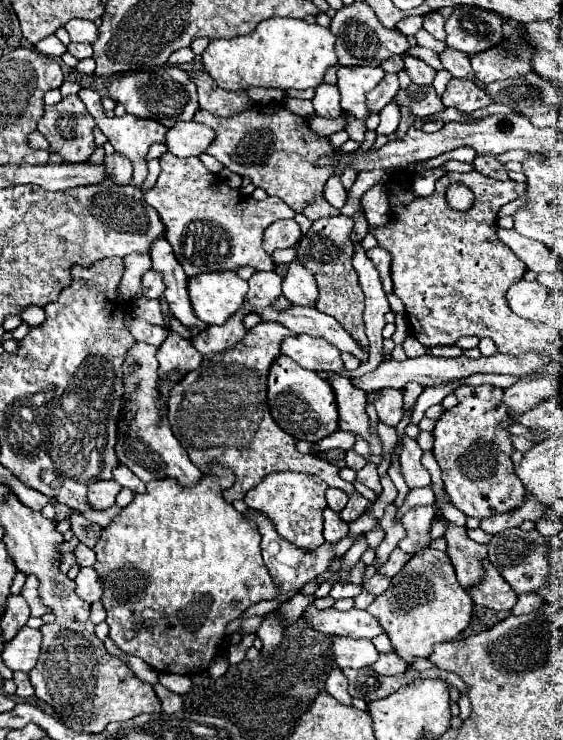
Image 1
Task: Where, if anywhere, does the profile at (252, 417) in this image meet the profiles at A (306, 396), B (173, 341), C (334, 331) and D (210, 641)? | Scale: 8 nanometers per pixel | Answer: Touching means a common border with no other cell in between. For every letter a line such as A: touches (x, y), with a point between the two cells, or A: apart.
A: touches (268, 405)
B: touches (194, 368)
C: touches (280, 324)
D: touches (224, 487)

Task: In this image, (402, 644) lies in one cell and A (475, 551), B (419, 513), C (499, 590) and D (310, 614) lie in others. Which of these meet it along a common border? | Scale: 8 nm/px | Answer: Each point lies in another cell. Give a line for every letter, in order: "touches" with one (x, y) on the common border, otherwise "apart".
A: touches (455, 572)
B: touches (420, 550)
C: touches (470, 596)
D: touches (376, 620)

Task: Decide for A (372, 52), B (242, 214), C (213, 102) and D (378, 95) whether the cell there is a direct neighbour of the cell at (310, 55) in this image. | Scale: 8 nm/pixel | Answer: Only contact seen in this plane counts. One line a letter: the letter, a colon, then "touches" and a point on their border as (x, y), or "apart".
A: touches (334, 44)
B: apart
C: touches (220, 86)
D: apart

